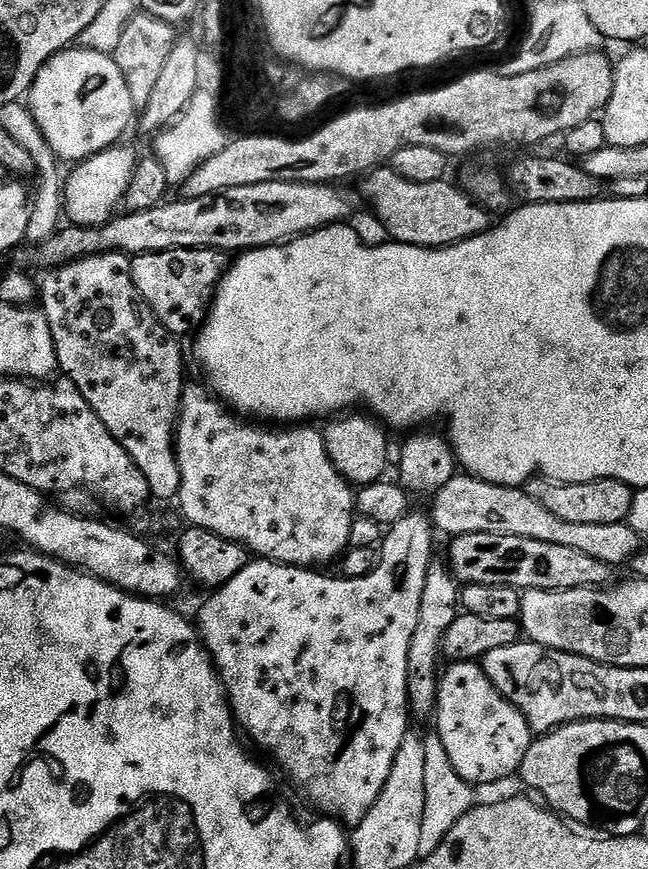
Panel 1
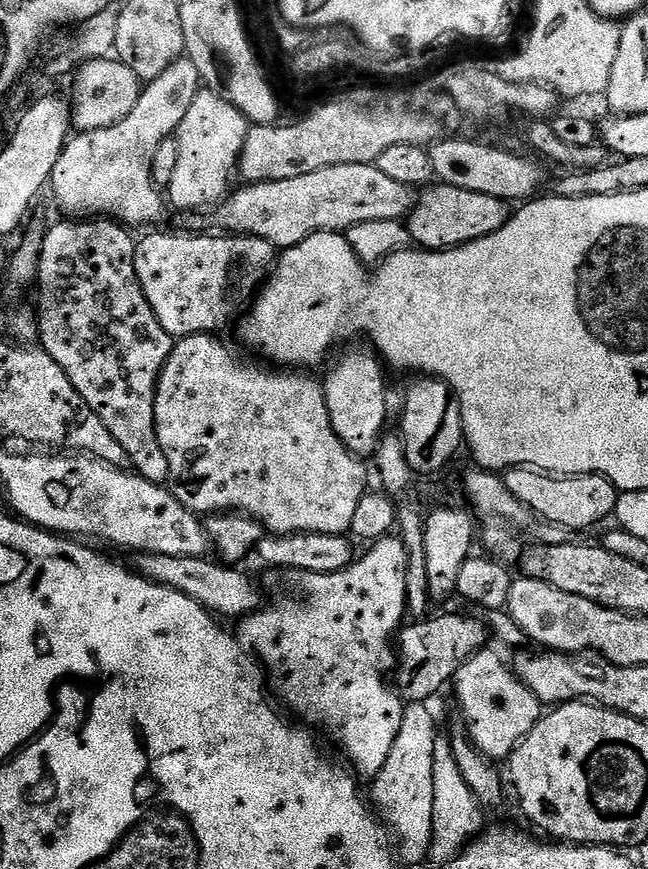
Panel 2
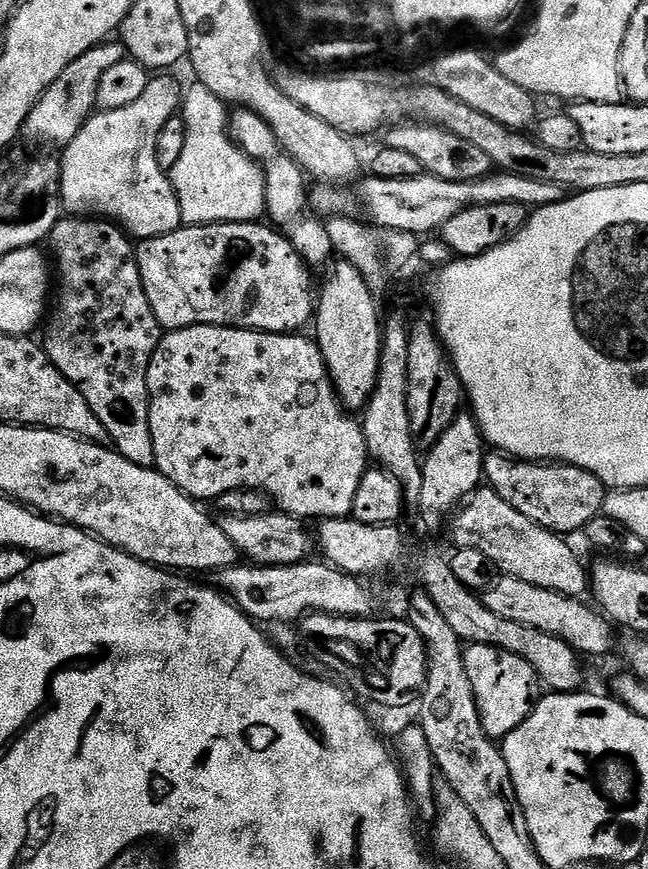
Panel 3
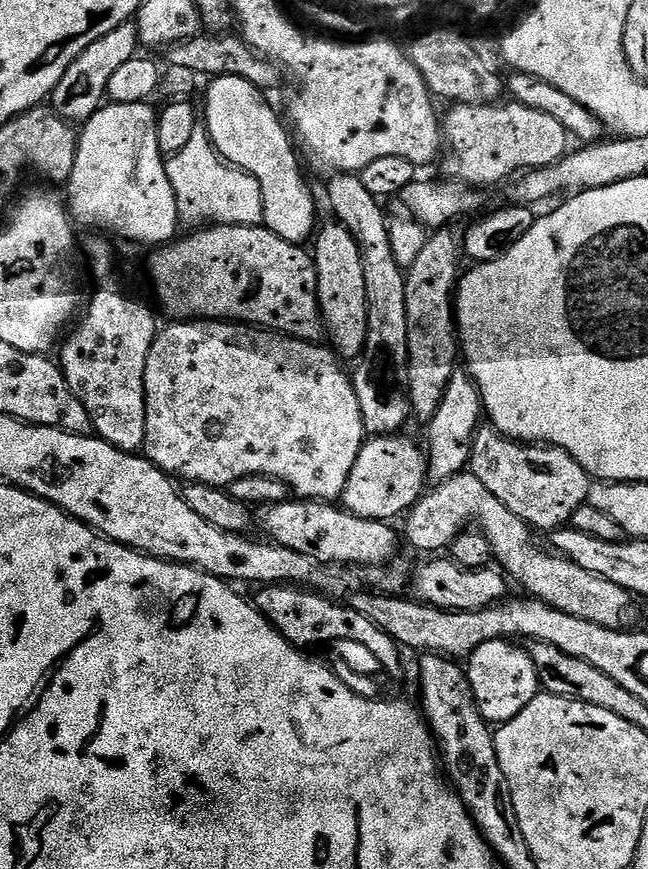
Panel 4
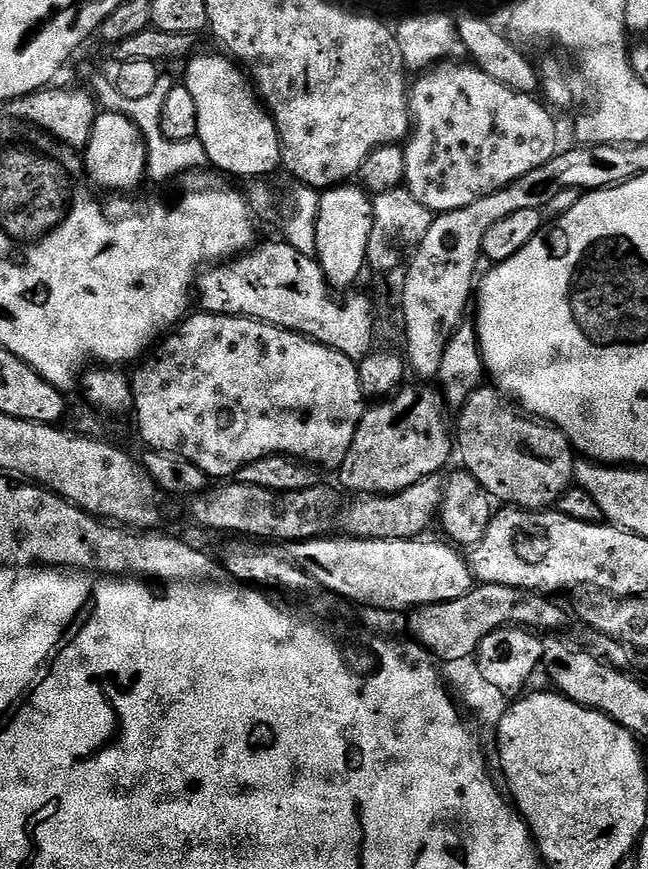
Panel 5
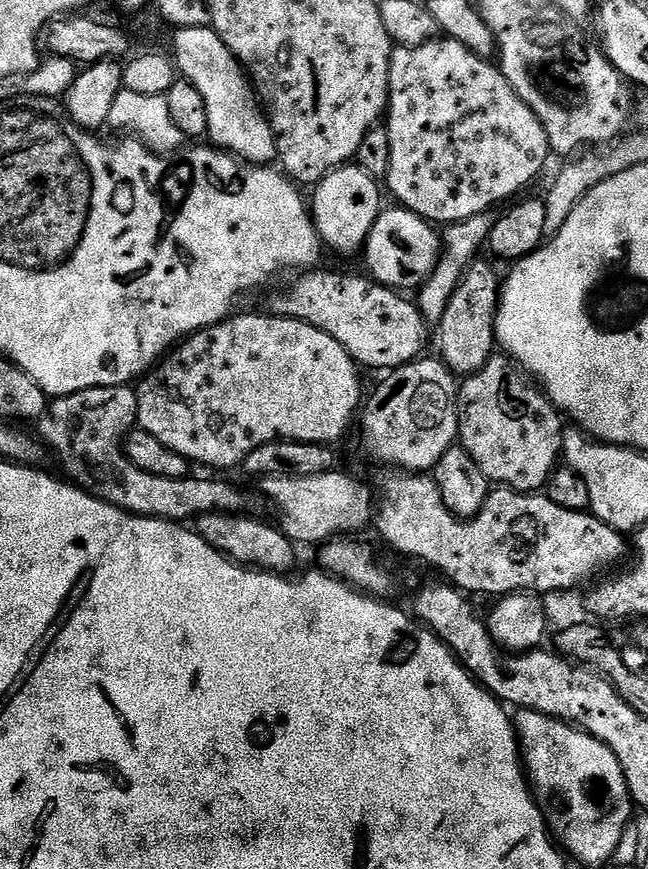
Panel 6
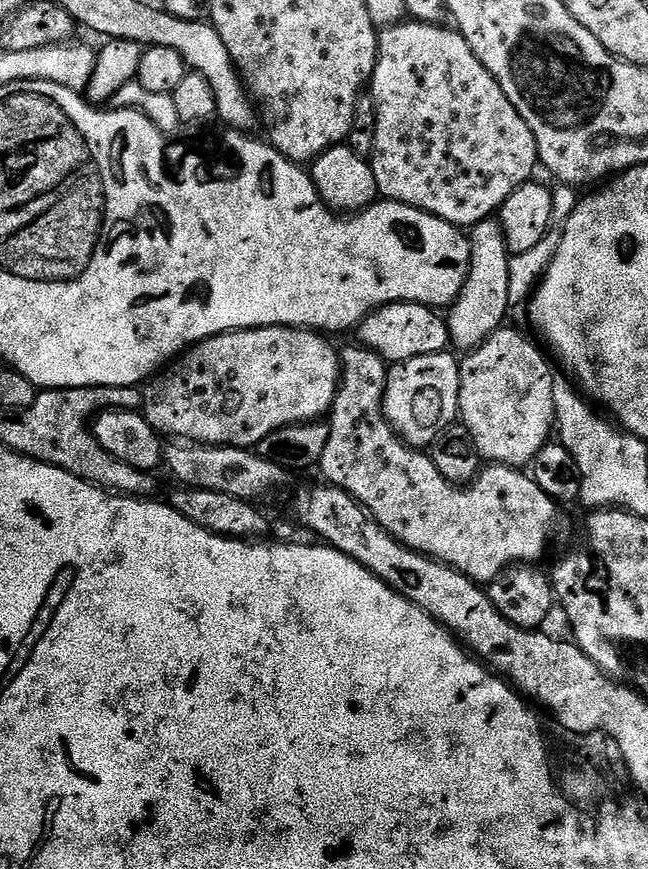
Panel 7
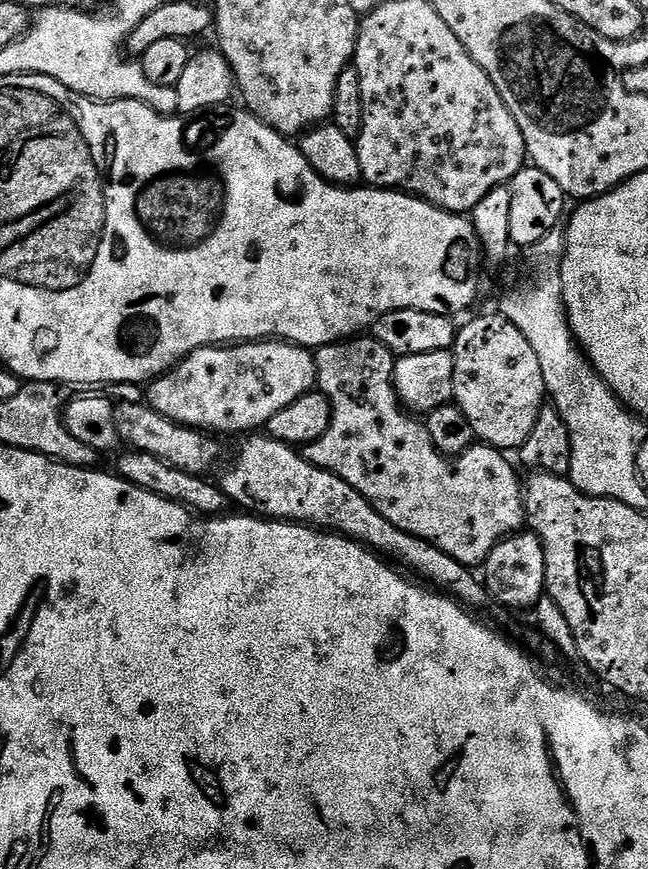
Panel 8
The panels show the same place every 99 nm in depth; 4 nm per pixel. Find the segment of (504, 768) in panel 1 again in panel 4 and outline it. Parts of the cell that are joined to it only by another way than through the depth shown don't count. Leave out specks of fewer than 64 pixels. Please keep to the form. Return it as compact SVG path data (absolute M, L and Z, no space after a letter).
M508 638L482 642L482 646L478 646L478 650L474 650L466 660L468 681L474 690L476 705L482 718L492 726L510 722L522 714L522 710L526 710L526 706L530 706L542 691L540 672L532 656L527 647L519 648L516 644L519 643Z

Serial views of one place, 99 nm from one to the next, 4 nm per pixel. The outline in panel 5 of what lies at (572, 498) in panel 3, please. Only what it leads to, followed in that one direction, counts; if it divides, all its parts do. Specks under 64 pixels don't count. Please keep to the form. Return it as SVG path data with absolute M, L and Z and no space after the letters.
M479 388L457 416L460 417L454 420L454 448L458 460L460 456L463 471L478 478L493 501L538 512L559 505L565 492L573 487L577 457L570 441L560 429L521 414L499 388Z

